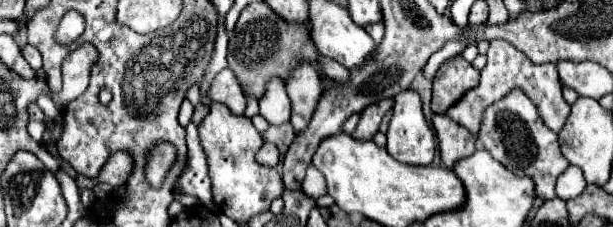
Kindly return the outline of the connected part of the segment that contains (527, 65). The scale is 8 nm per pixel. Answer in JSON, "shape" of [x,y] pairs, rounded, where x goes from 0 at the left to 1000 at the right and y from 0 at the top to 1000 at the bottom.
{"shape":[[[804,172],[798,189],[801,189],[801,207],[794,225],[794,286],[785,304],[785,357],[772,392],[765,392],[739,471],[732,471],[729,507],[742,542],[762,559],[765,586],[772,586],[772,604],[781,604],[781,559],[785,559],[791,480],[798,463],[804,463],[804,445],[814,445],[817,427],[824,427],[824,410],[834,410],[837,392],[850,392],[853,410],[860,410],[860,427],[869,445],[869,463],[876,463],[883,533],[899,577],[912,586],[912,568],[918,559],[918,542],[928,507],[928,454],[915,419],[915,366],[912,366],[905,286],[902,278],[873,286],[847,216],[840,216],[834,189],[827,189],[821,172]]]}

